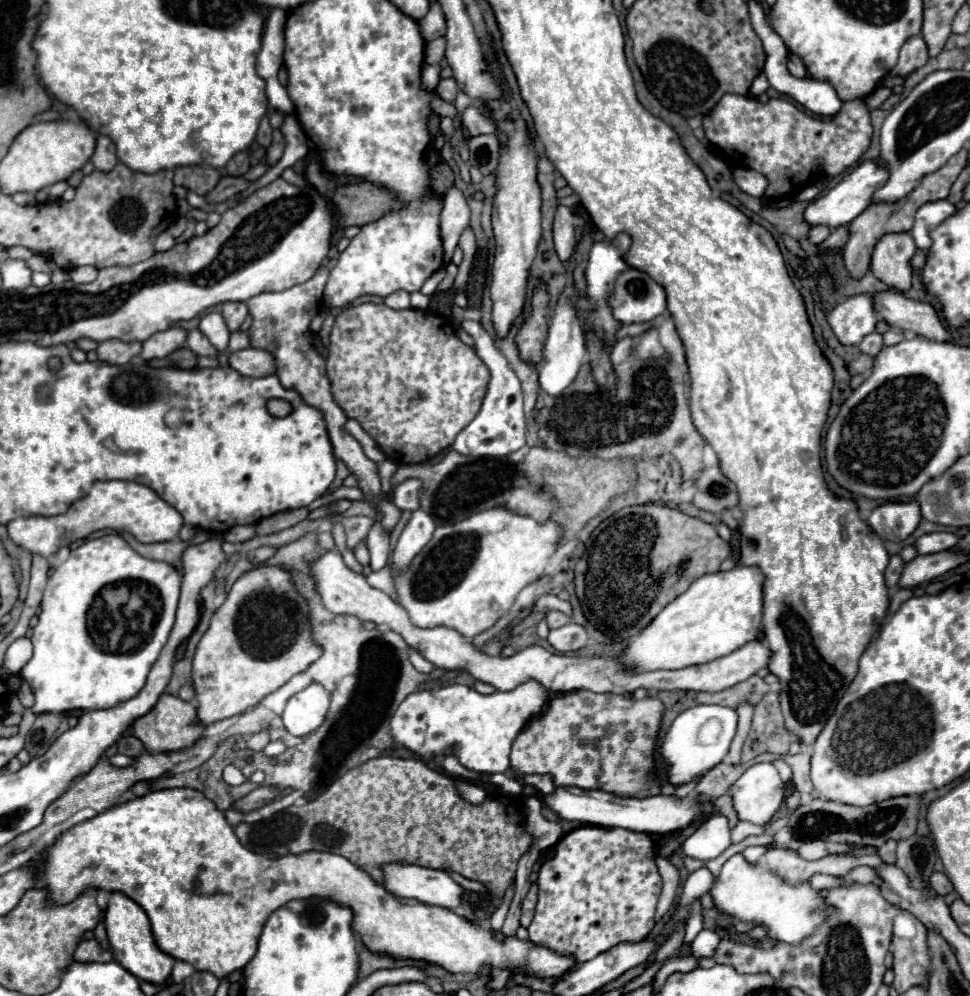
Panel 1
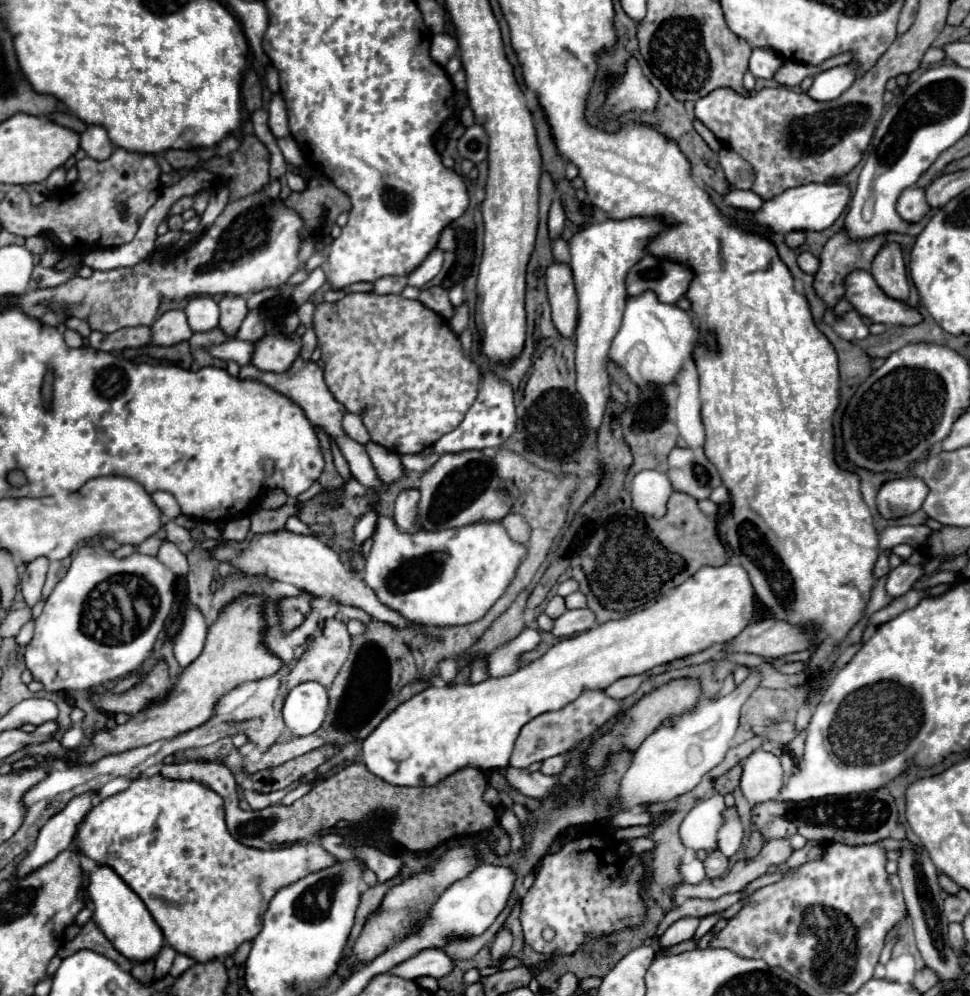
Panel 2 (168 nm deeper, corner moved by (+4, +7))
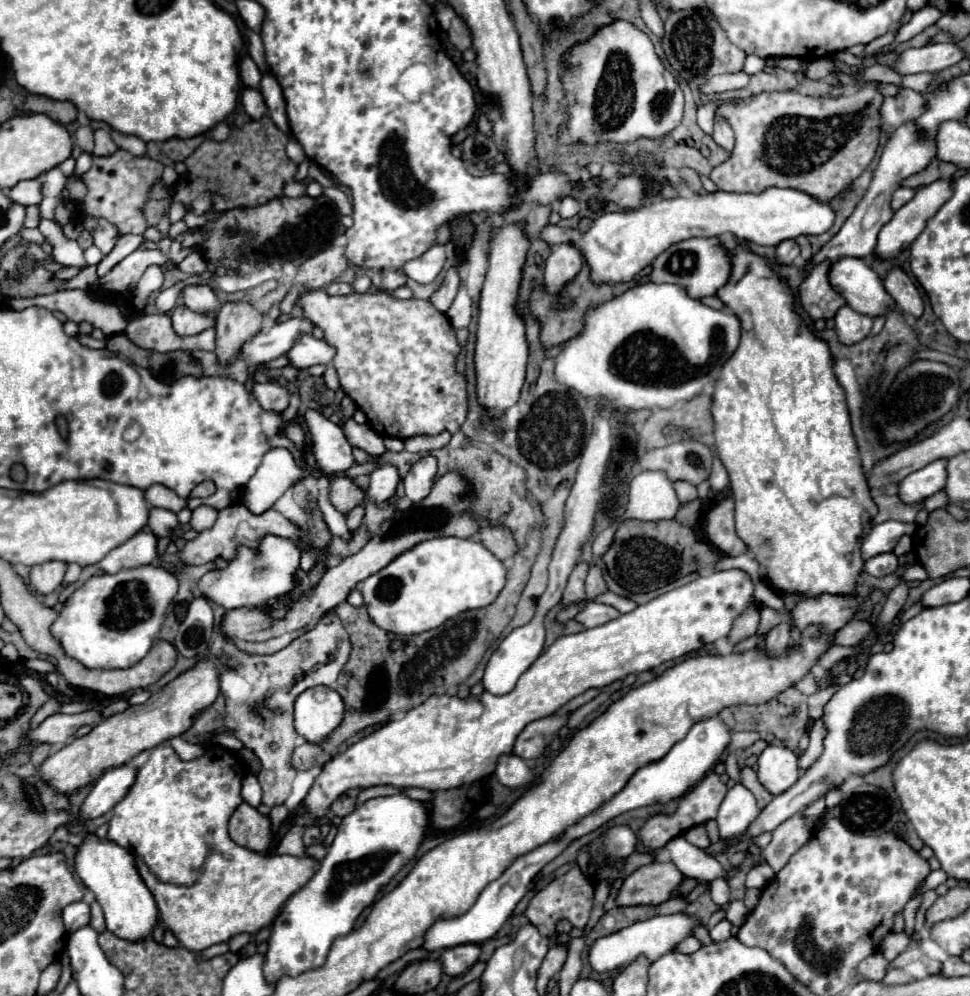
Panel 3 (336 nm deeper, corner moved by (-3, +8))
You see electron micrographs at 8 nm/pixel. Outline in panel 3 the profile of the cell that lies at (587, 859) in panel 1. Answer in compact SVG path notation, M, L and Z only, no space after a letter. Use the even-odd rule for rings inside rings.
M573 864L569 868L569 872L565 872L563 876L555 878L547 888L539 890L527 910L525 910L525 916L529 918L529 922L545 936L545 938L551 938L555 934L555 928L561 920L569 920L571 926L583 930L589 922L589 916L591 916L591 910L593 910L593 902L595 902L595 886L593 882L579 870L577 864Z

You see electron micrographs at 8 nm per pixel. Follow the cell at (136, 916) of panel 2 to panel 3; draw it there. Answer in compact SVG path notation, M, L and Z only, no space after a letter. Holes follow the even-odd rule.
M89 834L77 850L75 872L83 880L83 884L95 894L99 906L103 908L107 930L129 942L147 940L151 936L153 928L159 922L159 912L151 892L147 890L135 868L135 858L129 850Z

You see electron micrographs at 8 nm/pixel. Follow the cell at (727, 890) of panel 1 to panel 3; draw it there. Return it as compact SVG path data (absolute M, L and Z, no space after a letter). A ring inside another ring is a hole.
M735 784L729 788L725 800L721 802L719 814L717 814L717 826L723 840L731 840L733 844L739 842L741 836L745 836L751 822L759 816L755 796L743 788L743 784Z

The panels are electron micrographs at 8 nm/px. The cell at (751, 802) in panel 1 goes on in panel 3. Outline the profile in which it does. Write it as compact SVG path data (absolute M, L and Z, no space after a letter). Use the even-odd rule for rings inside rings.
M769 744L757 762L757 780L773 794L781 794L795 784L799 778L797 754L789 748L779 748Z

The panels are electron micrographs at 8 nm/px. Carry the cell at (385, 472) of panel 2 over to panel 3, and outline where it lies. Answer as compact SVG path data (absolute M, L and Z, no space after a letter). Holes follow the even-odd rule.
M349 418L345 424L345 434L353 446L365 450L369 456L383 456L387 452L383 436L379 436L369 424L357 424L353 418Z

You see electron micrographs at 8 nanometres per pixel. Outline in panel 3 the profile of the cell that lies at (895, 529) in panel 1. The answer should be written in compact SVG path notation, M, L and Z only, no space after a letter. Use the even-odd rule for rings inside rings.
M935 460L899 482L899 498L905 504L923 504L925 498L943 490L945 482L945 460Z

